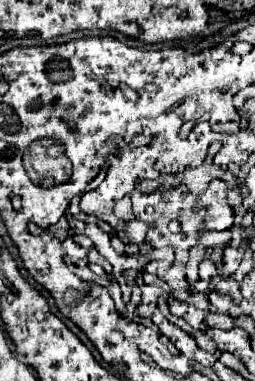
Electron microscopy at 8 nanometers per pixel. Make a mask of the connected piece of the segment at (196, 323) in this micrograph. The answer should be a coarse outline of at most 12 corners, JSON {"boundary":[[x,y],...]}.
{"boundary":[[183,303],[184,318],[192,328],[206,332],[205,316],[216,312],[210,303],[208,309],[201,310]]}

